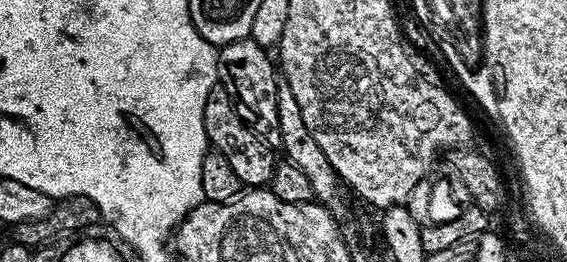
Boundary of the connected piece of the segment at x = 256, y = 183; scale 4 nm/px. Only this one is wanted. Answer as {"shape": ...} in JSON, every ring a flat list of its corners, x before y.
{"shape":[[217,85,210,89,206,105,202,109,202,125,206,129,209,144,215,151,222,153,222,157,226,157,241,185,248,189,267,188,278,161,277,156,272,156,275,155,273,148,265,143,261,135,252,132,244,124,242,117,238,117,238,109,234,109,234,101,224,87]]}

